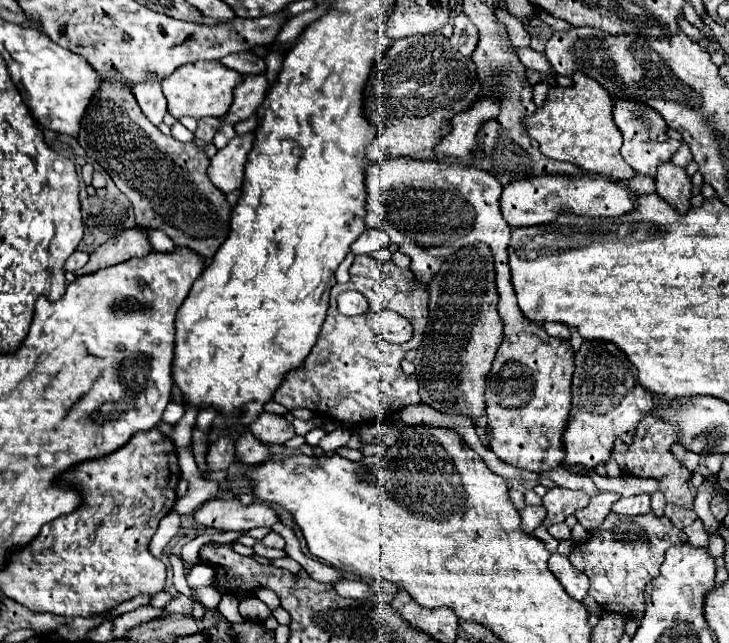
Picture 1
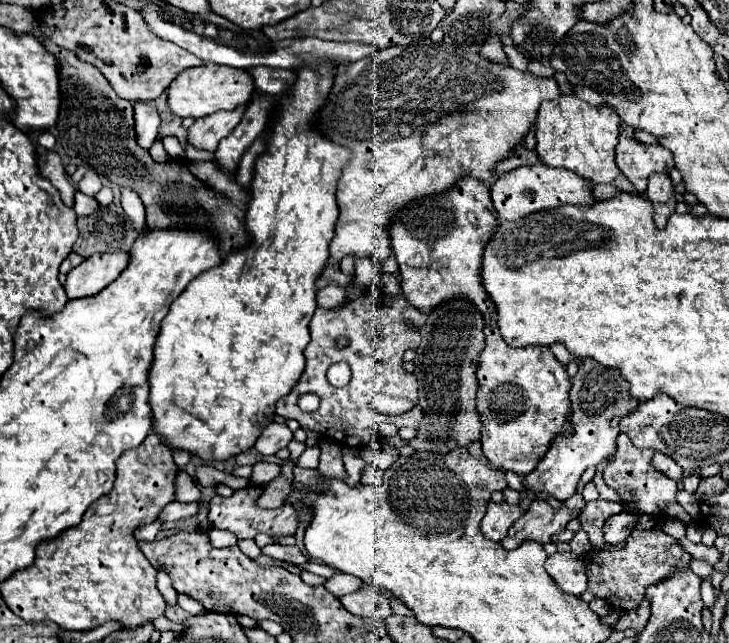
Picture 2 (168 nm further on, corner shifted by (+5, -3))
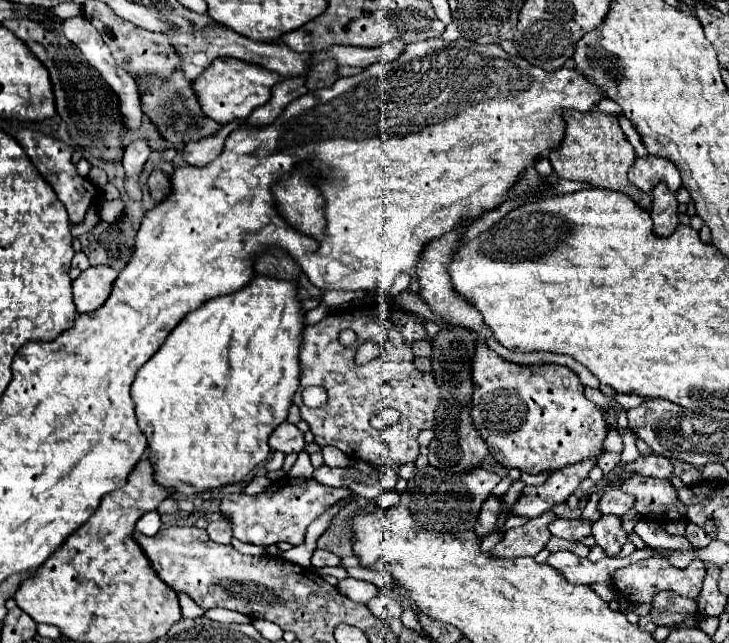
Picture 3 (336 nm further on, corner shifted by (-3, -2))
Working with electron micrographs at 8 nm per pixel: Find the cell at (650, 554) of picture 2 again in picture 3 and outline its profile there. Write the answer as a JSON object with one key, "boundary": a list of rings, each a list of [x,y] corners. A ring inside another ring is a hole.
{"boundary":[[[654,555],[654,557],[648,557],[648,559],[642,559],[638,563],[632,563],[628,567],[622,567],[618,571],[614,571],[612,575],[612,583],[614,587],[622,593],[622,597],[630,603],[652,603],[652,597],[658,593],[658,591],[664,591],[664,589],[670,589],[682,597],[690,597],[690,599],[696,599],[698,593],[700,593],[700,583],[706,575],[706,569],[704,569],[704,563],[700,559],[694,559],[688,567],[684,569],[678,569],[674,567],[666,557],[662,555]]]}

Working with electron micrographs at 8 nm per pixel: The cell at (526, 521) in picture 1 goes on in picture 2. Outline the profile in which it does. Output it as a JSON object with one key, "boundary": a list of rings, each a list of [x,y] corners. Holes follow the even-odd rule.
{"boundary":[[[490,502],[488,504],[488,510],[486,510],[486,516],[482,518],[482,524],[480,524],[480,530],[482,534],[488,538],[488,540],[494,540],[494,542],[500,542],[508,528],[524,514],[522,506],[512,506],[512,504],[494,504]]]}

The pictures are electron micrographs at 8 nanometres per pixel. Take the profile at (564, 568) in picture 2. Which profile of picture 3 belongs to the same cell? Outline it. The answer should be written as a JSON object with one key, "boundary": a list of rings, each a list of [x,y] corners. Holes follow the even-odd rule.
{"boundary":[[[558,551],[552,553],[548,557],[548,565],[552,565],[554,569],[558,569],[570,583],[578,583],[578,585],[592,585],[592,583],[600,583],[610,580],[616,569],[636,561],[644,557],[644,551],[636,551],[630,557],[614,559],[614,557],[604,557],[598,563],[592,563],[590,559],[580,559],[574,553],[568,551]]]}

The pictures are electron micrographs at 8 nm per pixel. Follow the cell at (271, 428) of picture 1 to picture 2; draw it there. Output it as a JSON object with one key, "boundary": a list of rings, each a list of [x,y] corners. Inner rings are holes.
{"boundary":[[[272,422],[268,424],[260,438],[256,440],[254,448],[260,452],[260,454],[276,454],[280,448],[286,448],[292,440],[292,432],[286,424],[278,424],[278,422]]]}

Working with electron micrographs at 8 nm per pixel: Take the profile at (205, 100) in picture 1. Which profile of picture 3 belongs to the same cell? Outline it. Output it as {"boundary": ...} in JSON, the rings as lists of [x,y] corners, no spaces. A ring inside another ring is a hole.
{"boundary":[[[232,57],[214,59],[198,77],[192,81],[192,89],[200,103],[200,109],[208,119],[216,123],[230,123],[234,119],[246,119],[256,107],[264,105],[270,99],[270,89],[274,83],[280,81],[280,75],[268,71],[264,67],[244,63]]]}

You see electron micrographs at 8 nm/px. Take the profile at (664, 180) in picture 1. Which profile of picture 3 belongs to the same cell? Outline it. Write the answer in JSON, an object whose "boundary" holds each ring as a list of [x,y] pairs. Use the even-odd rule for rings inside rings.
{"boundary":[[[658,183],[652,191],[652,221],[654,233],[660,237],[668,237],[678,227],[678,201],[676,195],[666,187],[666,183]]]}

